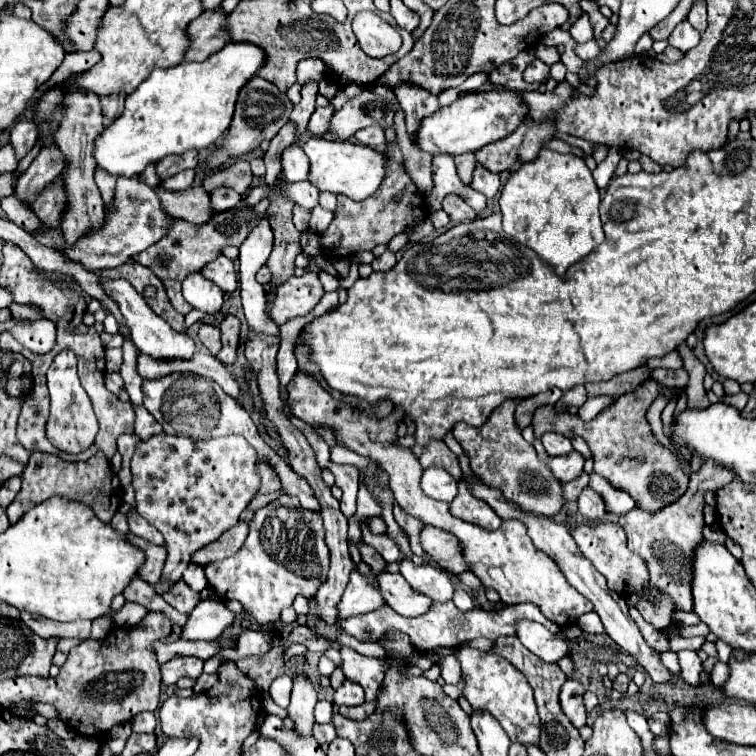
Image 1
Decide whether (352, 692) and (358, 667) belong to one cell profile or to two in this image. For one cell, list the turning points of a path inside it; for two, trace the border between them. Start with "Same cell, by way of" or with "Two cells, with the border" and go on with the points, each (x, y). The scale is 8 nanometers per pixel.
Two cells, with the border (345, 679), (353, 680), (354, 682), (357, 682), (358, 684), (360, 684), (360, 686), (362, 686), (365, 692), (365, 702)

